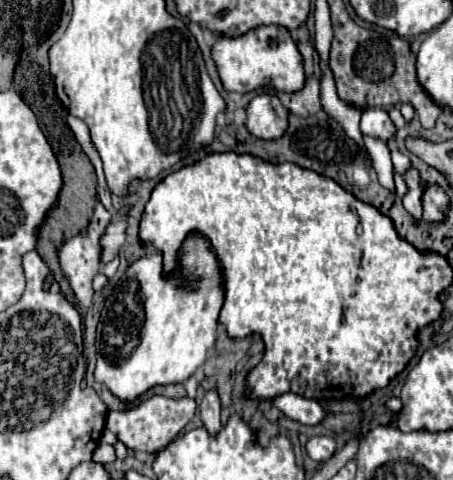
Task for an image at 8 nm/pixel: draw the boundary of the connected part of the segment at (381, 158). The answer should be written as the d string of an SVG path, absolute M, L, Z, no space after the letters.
M364 135L364 145L372 157L374 169L378 173L378 181L388 187L390 191L394 191L394 179L392 179L392 161L390 161L390 149L386 145L386 141L372 137L372 135Z

